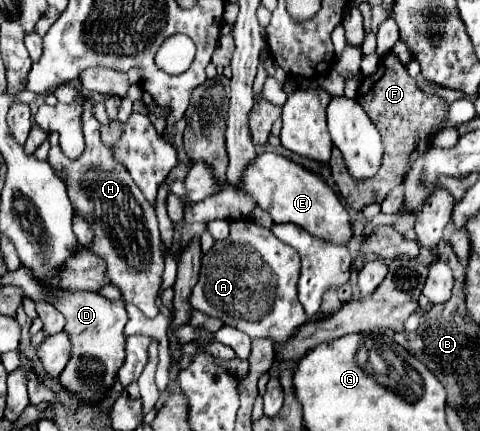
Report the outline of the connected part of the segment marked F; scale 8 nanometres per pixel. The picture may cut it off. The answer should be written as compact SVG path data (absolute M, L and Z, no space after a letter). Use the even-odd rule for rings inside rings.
M387 52L381 58L381 66L385 68L383 76L371 86L371 96L363 96L359 94L359 98L365 98L365 110L369 112L369 118L373 120L373 124L377 126L383 144L385 144L385 158L381 164L381 172L367 182L359 182L353 180L347 172L345 172L345 164L341 160L341 152L337 152L337 148L333 148L333 156L331 156L331 174L337 182L337 188L341 192L341 196L345 198L345 202L353 208L353 210L361 210L367 204L373 202L383 202L385 196L403 182L405 174L411 168L411 154L415 152L417 144L423 142L431 142L435 136L433 126L441 124L447 116L447 104L439 98L439 96L427 96L417 88L415 78L411 78L407 74L407 68L391 54Z

